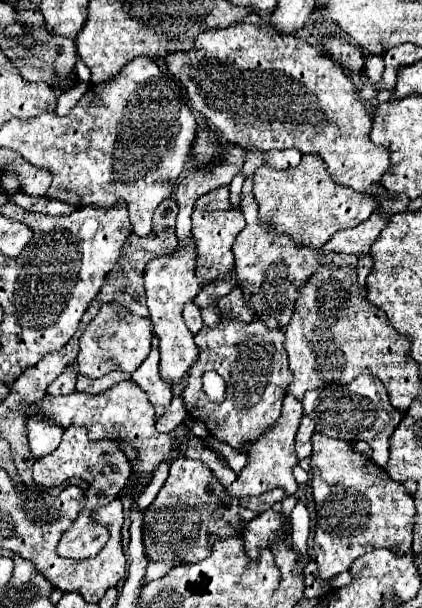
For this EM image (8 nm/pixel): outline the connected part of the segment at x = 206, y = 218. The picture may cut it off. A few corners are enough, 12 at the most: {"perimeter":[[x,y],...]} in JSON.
{"perimeter":[[240,209],[194,211],[196,275],[204,285],[234,271]]}

